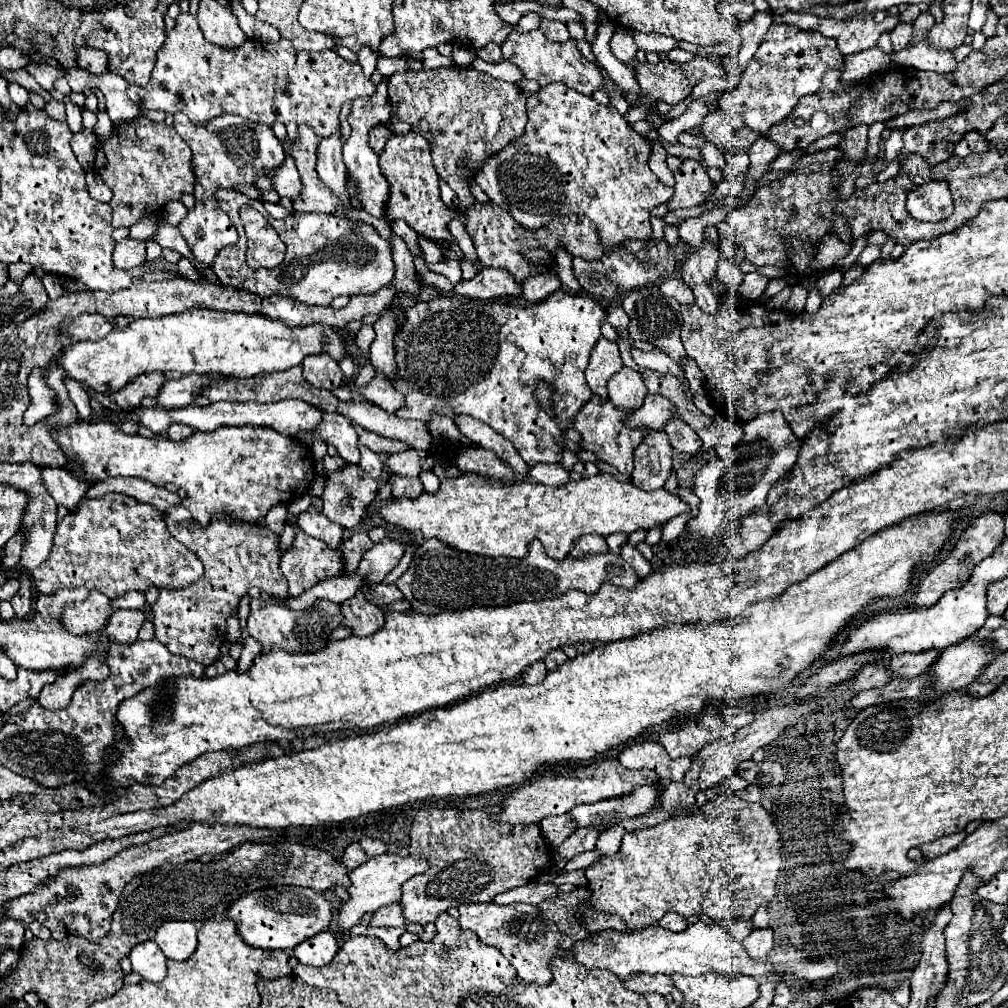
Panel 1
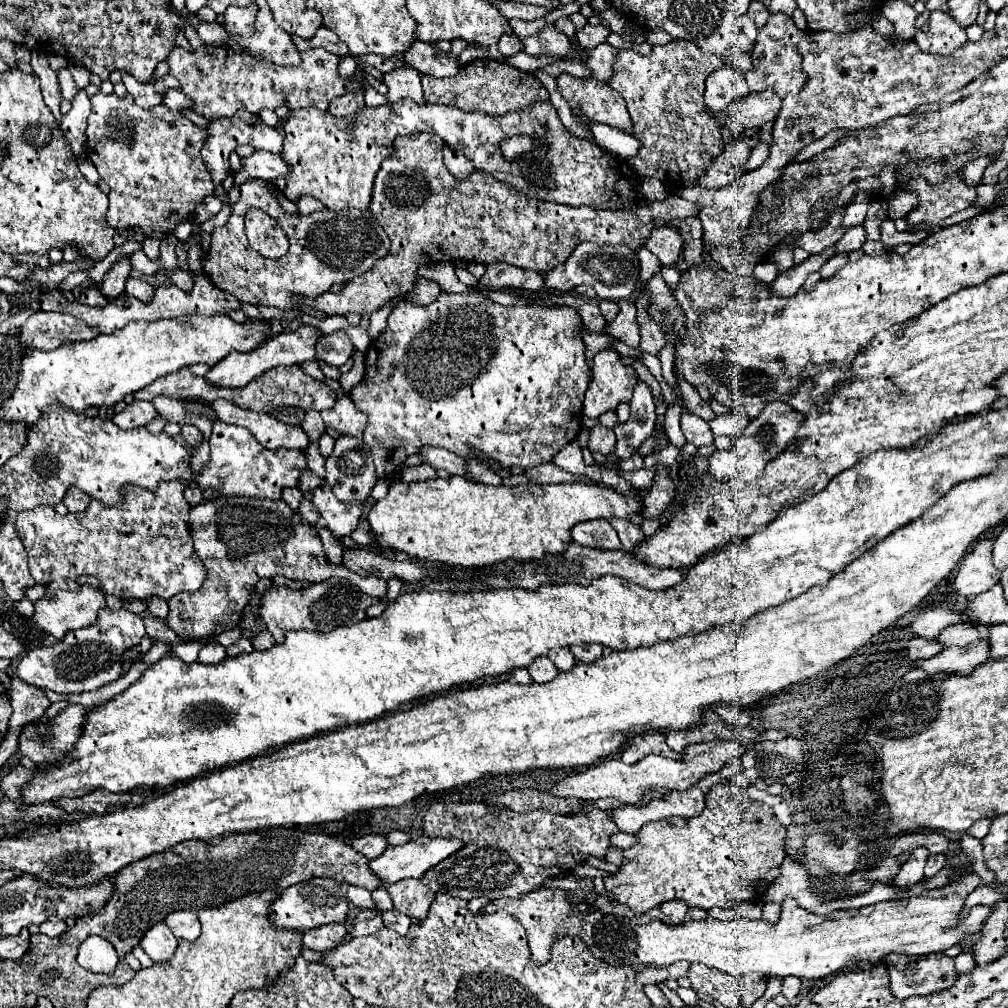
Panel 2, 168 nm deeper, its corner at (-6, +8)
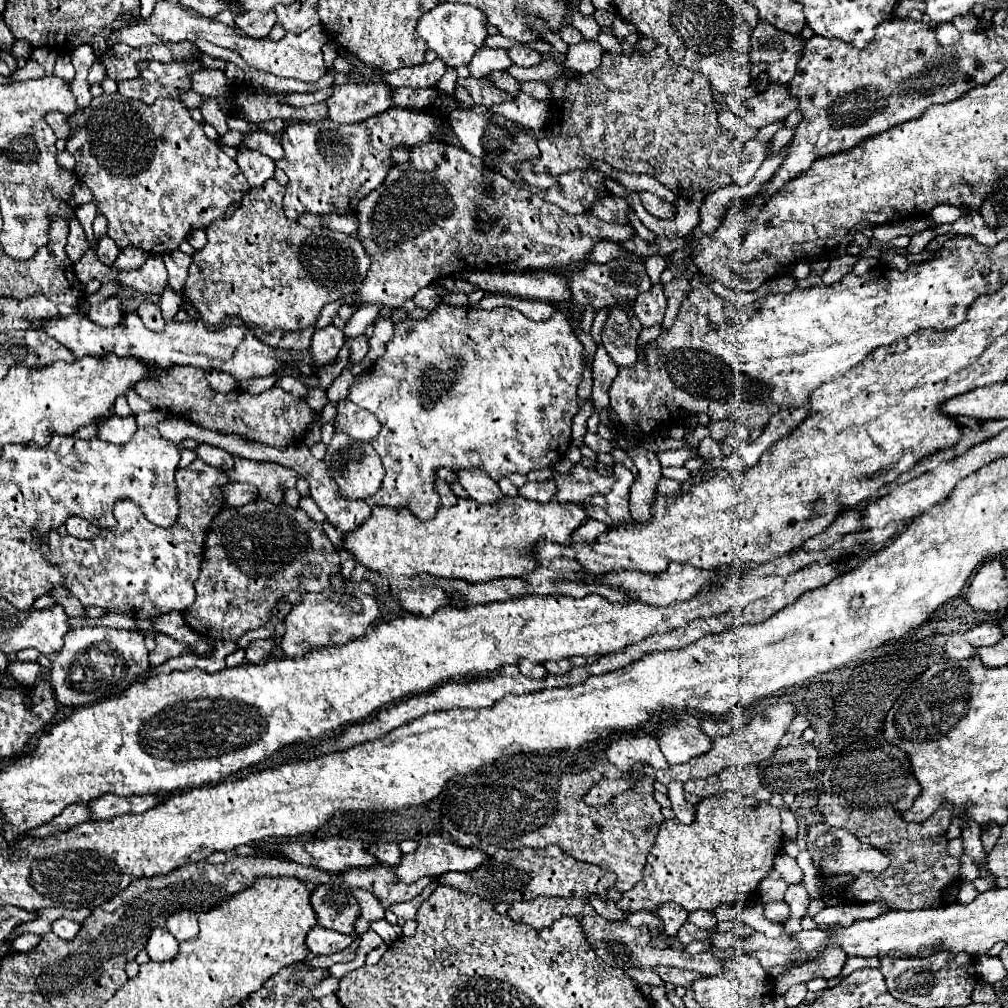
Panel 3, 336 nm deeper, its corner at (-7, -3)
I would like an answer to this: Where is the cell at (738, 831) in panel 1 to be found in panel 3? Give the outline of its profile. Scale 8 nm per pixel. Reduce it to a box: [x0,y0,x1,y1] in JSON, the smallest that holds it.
[617,791,781,913]

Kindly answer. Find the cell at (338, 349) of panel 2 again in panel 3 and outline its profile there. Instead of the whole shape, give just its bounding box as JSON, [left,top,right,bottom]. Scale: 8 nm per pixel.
[347,335,369,363]

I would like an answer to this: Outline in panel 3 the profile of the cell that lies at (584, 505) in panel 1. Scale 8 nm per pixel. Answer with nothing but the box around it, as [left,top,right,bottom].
[343,497,587,583]

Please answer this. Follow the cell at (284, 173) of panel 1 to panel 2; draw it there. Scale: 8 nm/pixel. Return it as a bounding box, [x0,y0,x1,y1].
[234,150,290,186]

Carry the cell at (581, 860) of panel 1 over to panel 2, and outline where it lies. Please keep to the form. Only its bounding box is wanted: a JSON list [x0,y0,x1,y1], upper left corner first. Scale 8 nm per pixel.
[610,832,636,850]

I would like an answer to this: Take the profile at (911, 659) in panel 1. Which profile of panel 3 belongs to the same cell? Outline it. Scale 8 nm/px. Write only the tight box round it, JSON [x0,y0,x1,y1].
[965,623,1005,647]

